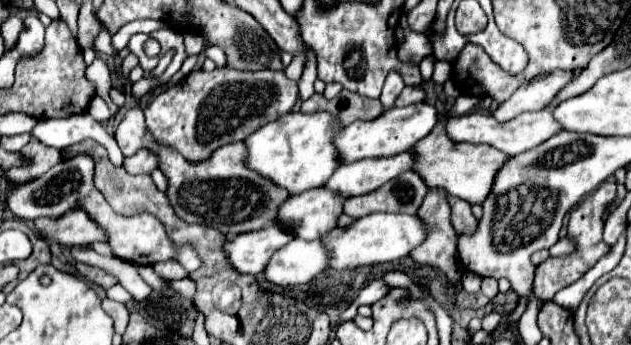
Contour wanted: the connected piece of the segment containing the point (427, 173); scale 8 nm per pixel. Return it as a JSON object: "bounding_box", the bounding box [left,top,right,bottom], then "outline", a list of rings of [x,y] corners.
{"bounding_box":[415,119,511,203],"outline":[[[439,119],[435,129],[423,137],[415,147],[415,171],[425,179],[429,187],[443,187],[449,195],[455,195],[463,201],[483,203],[487,193],[491,193],[491,185],[495,183],[495,173],[503,167],[503,161],[511,157],[491,145],[469,145],[469,143],[453,143],[447,137],[445,123]]]}

